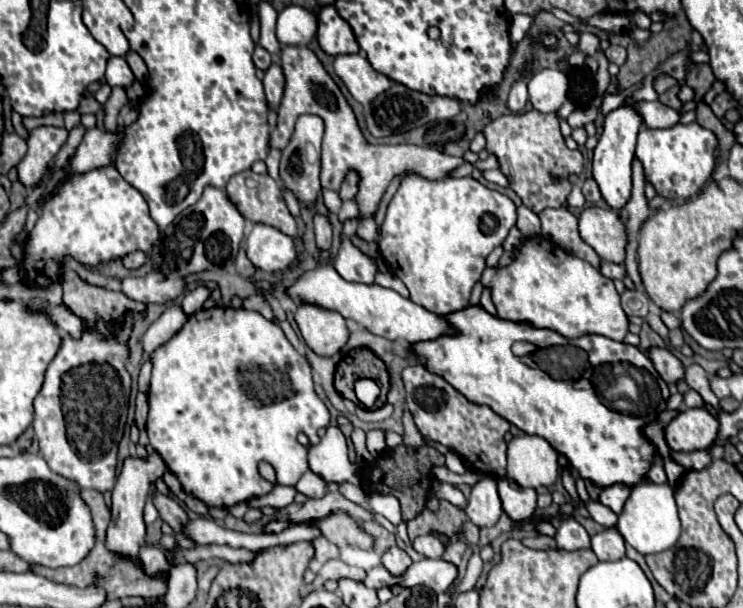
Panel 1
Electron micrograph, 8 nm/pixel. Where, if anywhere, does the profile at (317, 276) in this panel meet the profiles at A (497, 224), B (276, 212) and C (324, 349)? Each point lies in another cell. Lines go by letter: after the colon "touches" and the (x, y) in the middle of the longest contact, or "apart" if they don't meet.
A: touches (424, 307)
B: apart
C: touches (326, 309)

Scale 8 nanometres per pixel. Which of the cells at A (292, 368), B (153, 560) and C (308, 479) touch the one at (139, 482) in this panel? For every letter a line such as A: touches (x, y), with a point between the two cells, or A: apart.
A: touches (161, 459)
B: touches (139, 550)
C: apart

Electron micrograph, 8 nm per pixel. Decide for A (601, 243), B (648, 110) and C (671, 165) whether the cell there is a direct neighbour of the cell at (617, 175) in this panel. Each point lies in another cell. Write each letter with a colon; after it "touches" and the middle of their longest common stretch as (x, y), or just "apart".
A: touches (613, 208)
B: touches (639, 113)
C: touches (636, 139)

